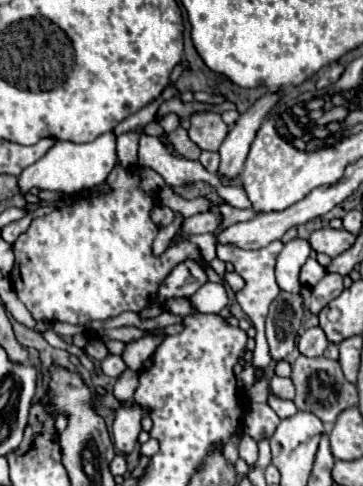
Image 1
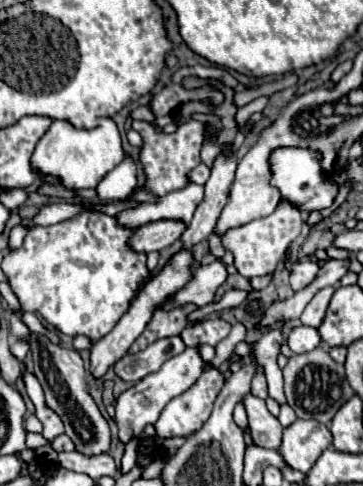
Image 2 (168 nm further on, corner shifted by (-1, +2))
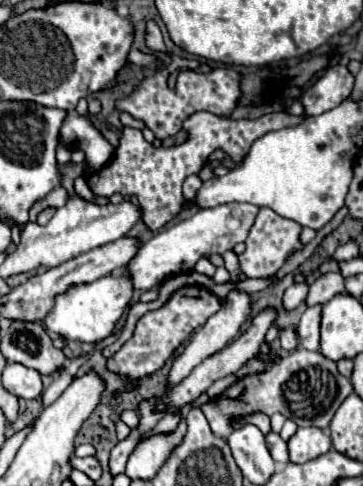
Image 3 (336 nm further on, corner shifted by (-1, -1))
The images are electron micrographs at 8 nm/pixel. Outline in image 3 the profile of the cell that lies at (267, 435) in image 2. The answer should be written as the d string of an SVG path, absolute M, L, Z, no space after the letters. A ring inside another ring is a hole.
M269 433L267 437L267 449L271 453L271 457L277 461L277 463L287 463L289 461L289 453L287 453L287 443L275 435L275 433Z

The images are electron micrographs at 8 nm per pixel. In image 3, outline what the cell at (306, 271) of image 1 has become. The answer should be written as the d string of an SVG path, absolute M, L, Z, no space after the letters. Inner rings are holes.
M293 283L293 285L285 291L285 295L283 295L283 307L285 307L287 311L297 309L297 307L305 301L307 293L309 293L309 285L307 285L307 283Z

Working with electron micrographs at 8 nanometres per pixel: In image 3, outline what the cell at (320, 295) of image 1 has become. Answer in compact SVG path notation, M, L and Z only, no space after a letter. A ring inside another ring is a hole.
M321 305L309 307L297 327L299 343L303 349L319 351L319 323L321 323Z

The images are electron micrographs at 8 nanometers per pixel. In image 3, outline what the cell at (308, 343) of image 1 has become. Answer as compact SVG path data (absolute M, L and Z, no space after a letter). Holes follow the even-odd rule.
M281 331L279 339L281 339L281 347L283 347L285 351L293 351L293 349L297 349L297 345L299 345L297 333L293 333L293 331Z

